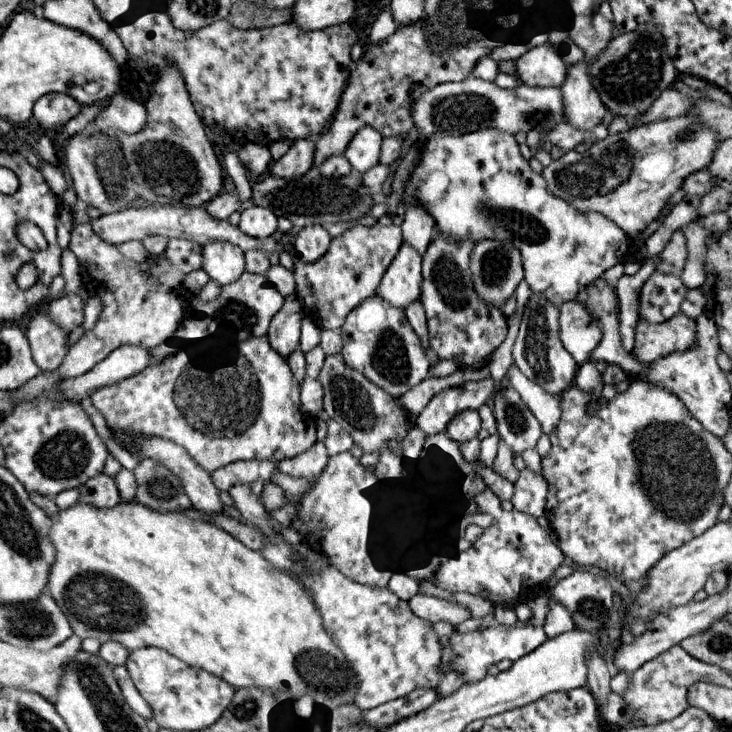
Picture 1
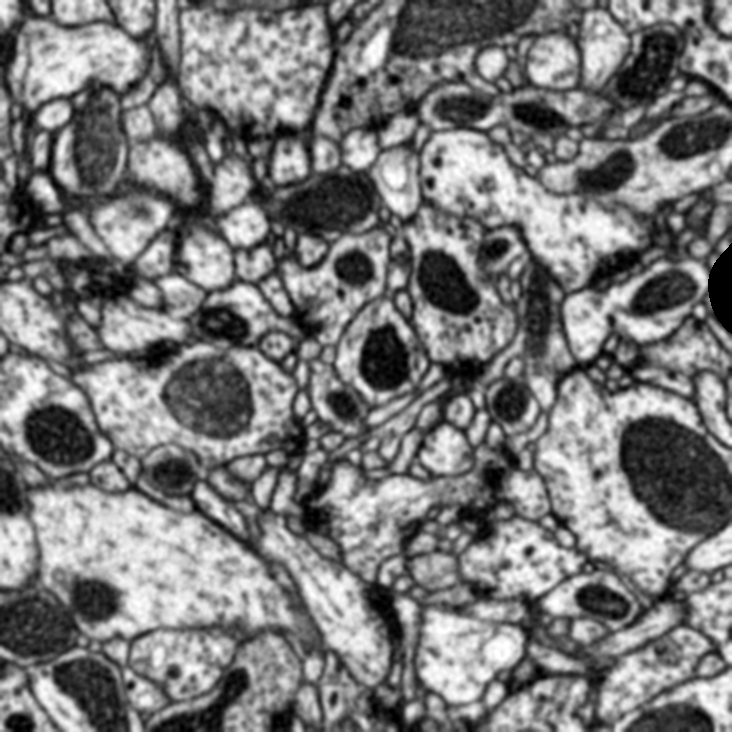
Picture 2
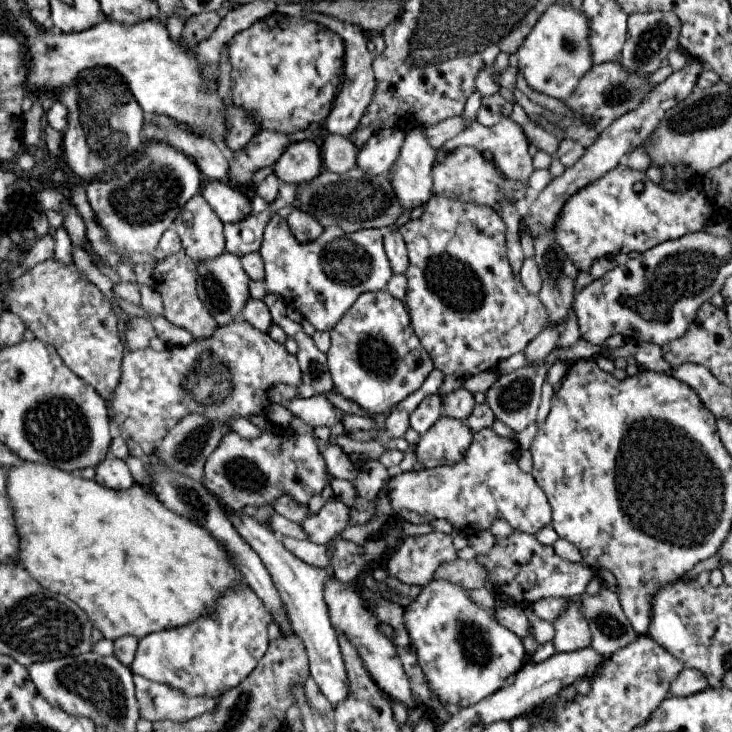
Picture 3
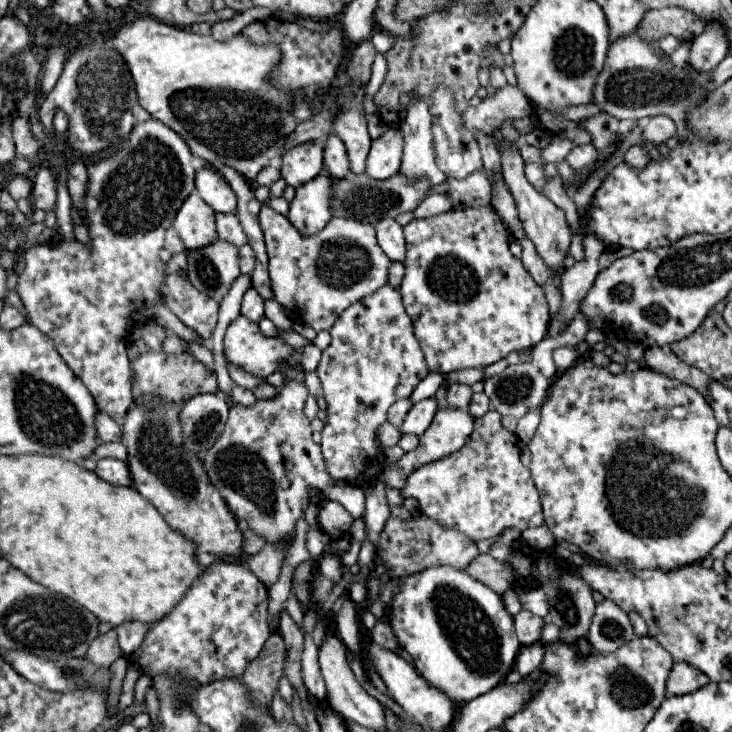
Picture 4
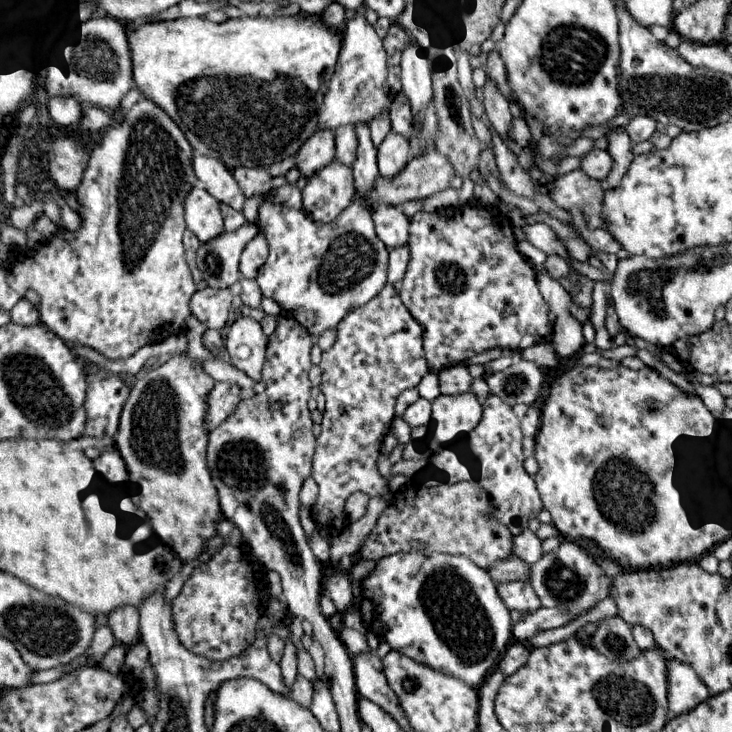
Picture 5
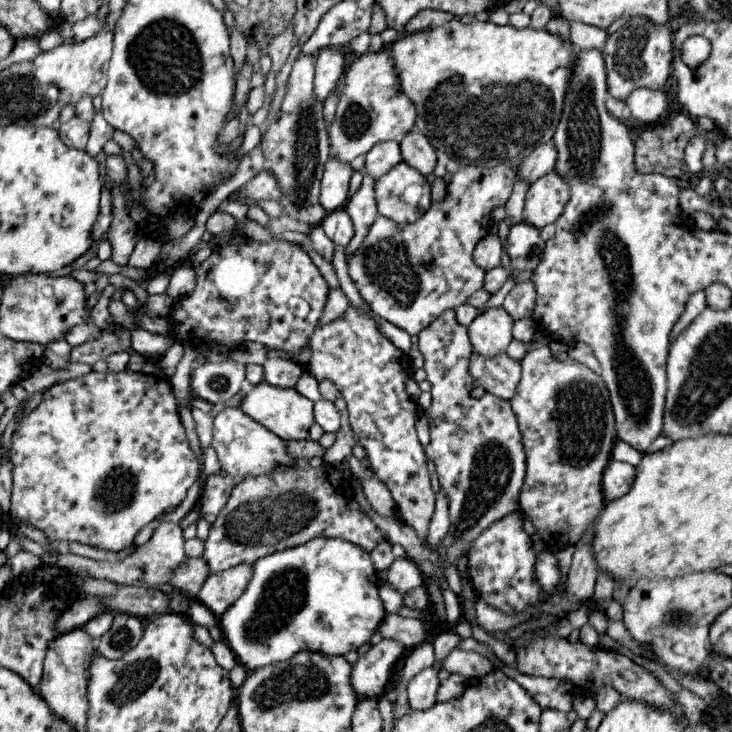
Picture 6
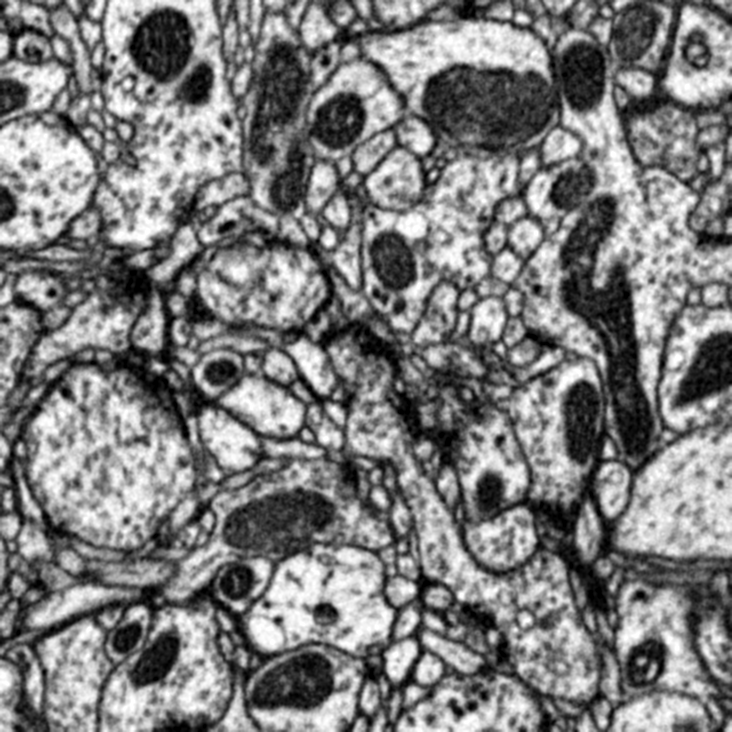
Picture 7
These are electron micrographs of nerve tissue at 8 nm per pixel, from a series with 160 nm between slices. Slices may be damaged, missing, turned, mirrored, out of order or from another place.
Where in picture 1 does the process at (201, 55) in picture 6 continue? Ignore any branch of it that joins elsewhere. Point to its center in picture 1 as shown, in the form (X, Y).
(541, 67)

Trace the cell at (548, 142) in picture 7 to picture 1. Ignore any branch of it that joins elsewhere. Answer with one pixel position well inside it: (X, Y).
(256, 222)

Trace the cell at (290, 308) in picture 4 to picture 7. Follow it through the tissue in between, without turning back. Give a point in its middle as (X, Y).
(403, 257)

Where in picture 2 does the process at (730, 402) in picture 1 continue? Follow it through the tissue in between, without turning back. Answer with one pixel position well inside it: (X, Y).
(709, 391)

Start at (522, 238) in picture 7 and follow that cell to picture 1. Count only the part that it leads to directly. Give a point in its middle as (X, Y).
(246, 309)

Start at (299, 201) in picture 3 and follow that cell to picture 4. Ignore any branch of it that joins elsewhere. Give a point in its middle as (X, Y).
(359, 197)

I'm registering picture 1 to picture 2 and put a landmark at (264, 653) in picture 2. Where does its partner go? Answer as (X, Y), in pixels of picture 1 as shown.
(271, 686)

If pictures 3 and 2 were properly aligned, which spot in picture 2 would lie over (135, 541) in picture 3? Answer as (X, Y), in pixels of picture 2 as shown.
(134, 537)

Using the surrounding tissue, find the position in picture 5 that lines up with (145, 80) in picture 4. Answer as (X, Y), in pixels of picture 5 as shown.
(142, 72)

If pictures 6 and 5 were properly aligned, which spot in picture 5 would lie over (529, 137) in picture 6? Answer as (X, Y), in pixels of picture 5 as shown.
(211, 134)

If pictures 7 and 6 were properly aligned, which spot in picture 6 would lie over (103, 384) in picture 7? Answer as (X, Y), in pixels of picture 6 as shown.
(98, 394)

